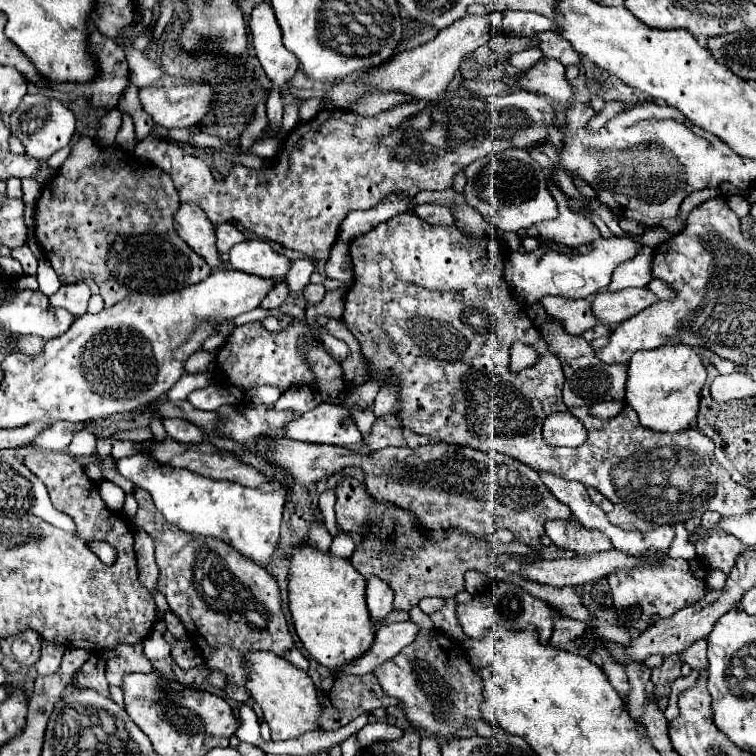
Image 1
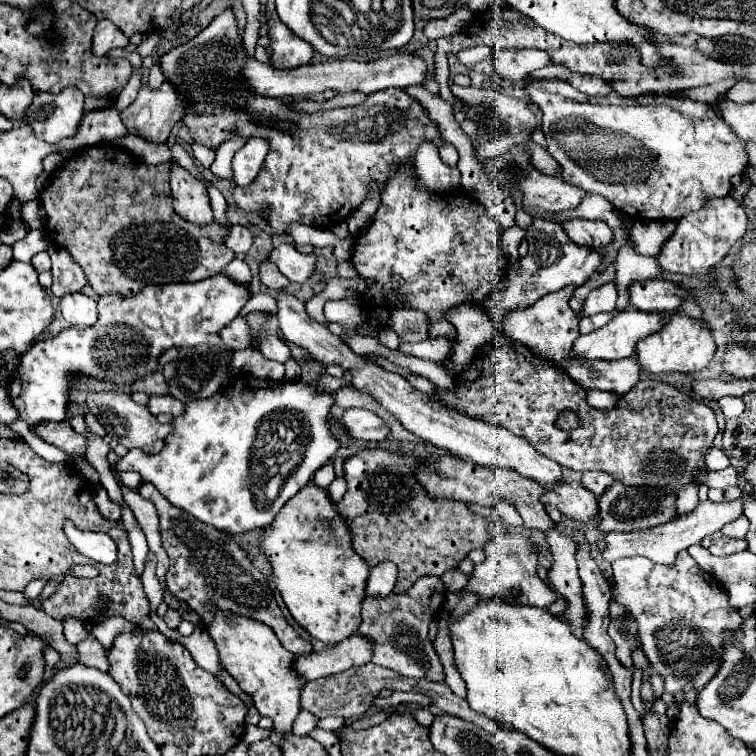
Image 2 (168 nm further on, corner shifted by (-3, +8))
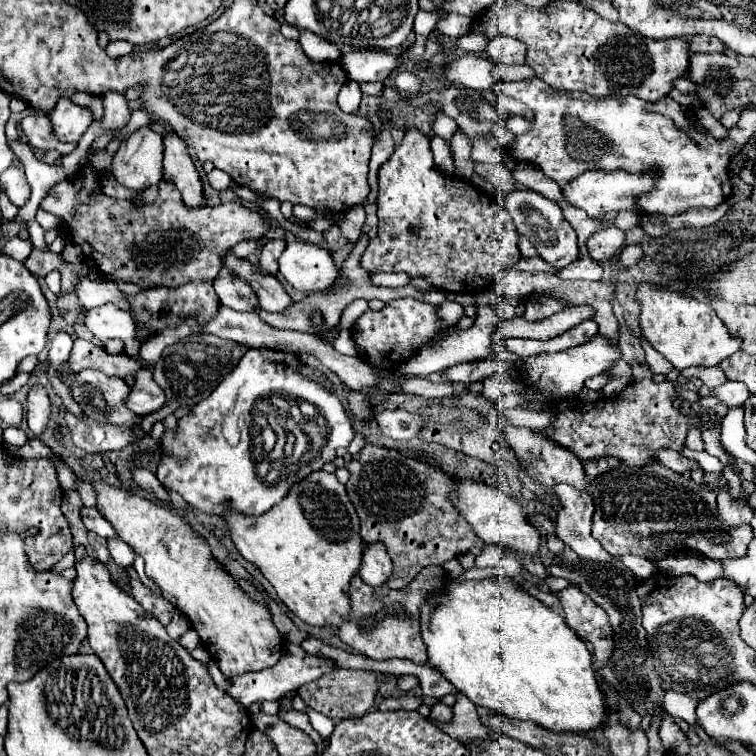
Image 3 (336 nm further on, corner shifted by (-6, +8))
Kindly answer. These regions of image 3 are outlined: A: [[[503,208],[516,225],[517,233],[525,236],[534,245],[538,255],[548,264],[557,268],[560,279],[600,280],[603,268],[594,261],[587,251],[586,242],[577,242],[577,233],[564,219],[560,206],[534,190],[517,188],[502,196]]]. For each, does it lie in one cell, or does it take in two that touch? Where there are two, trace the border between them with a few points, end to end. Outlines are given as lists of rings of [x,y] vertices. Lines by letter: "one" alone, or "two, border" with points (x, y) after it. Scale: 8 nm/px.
A: two, border (577, 242), (578, 254), (576, 259), (558, 271)

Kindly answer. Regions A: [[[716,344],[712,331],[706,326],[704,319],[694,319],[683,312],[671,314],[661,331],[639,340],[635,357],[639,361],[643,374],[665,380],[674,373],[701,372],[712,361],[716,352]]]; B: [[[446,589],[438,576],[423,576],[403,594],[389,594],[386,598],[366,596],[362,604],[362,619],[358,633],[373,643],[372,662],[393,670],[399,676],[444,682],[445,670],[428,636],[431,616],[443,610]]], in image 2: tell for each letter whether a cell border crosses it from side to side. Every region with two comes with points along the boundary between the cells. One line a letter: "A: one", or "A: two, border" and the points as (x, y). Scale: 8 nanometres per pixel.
A: one
B: one

